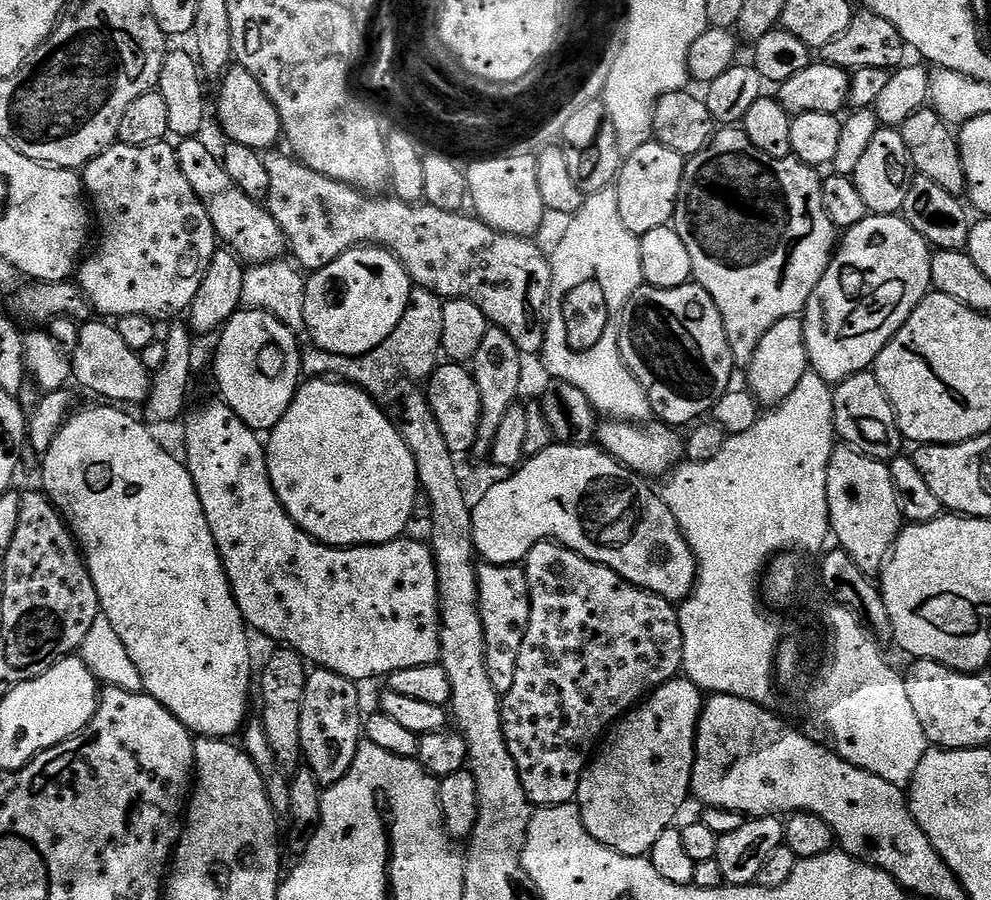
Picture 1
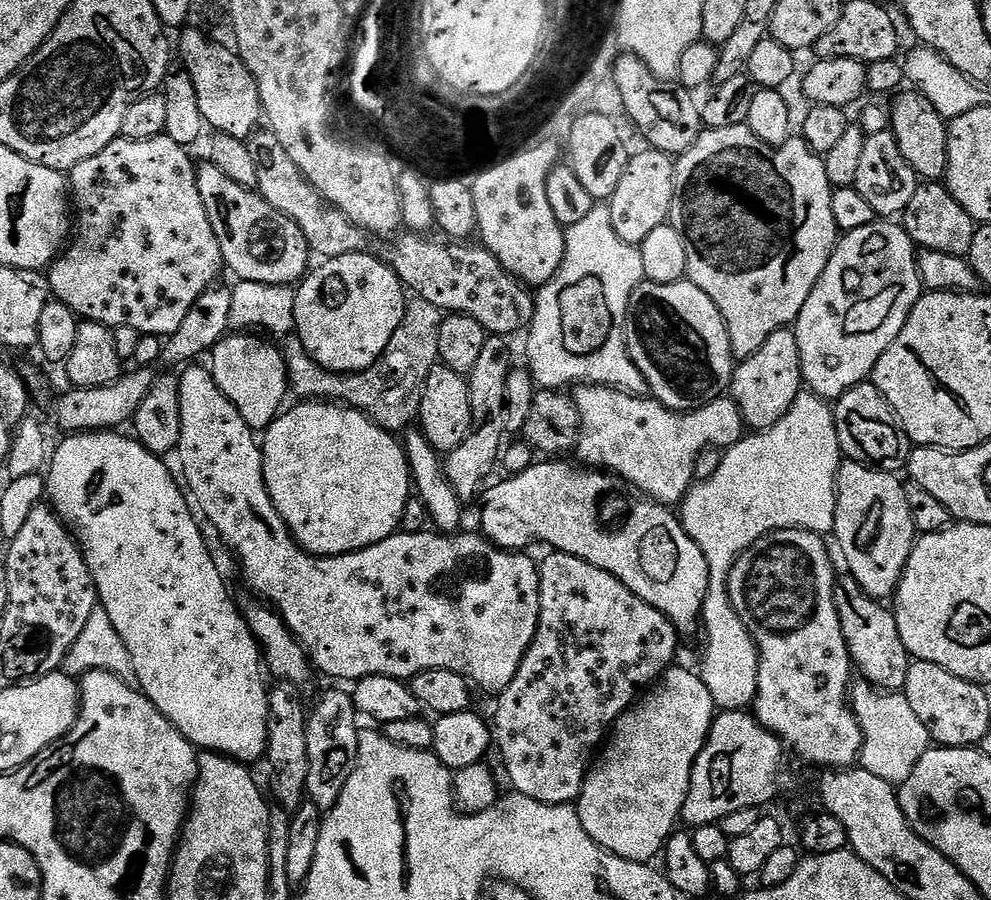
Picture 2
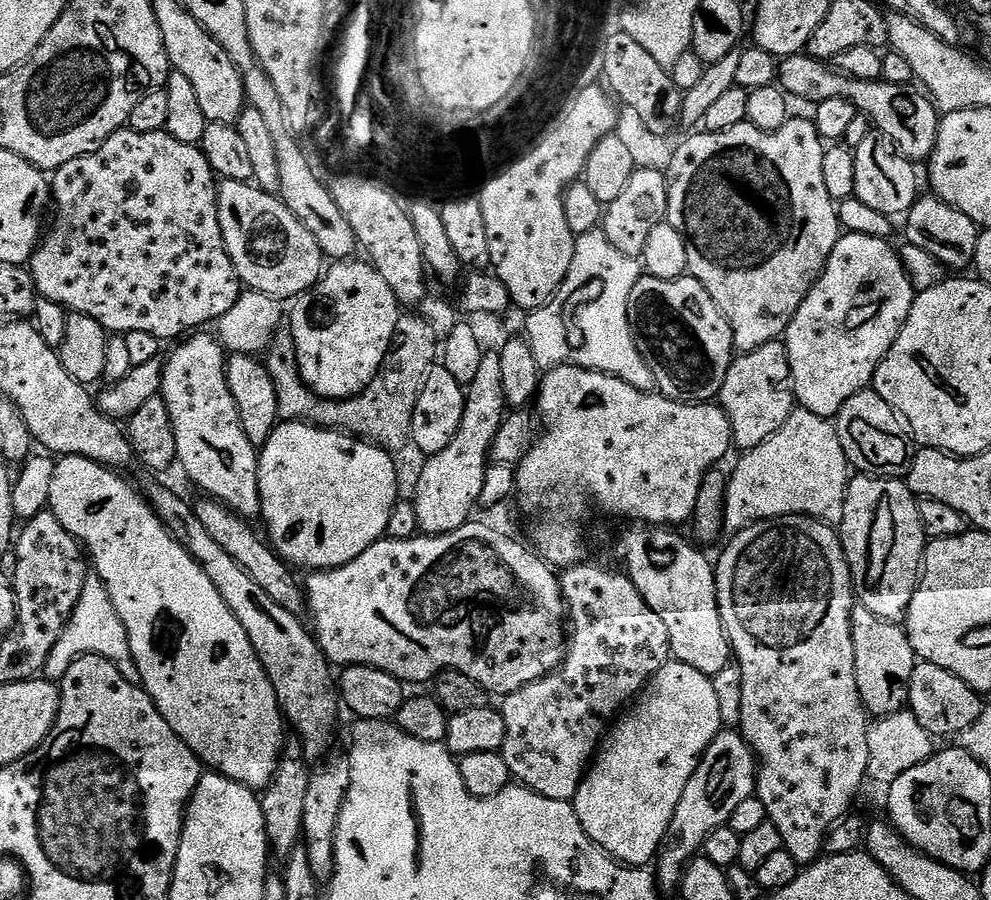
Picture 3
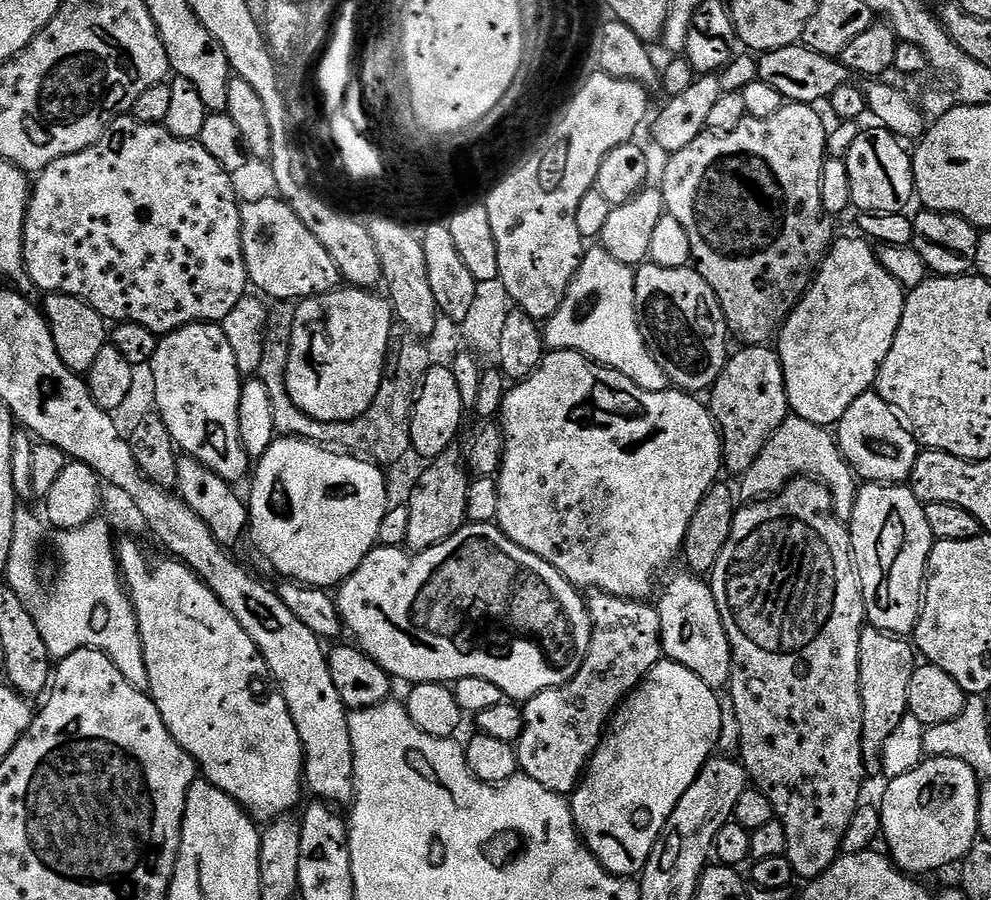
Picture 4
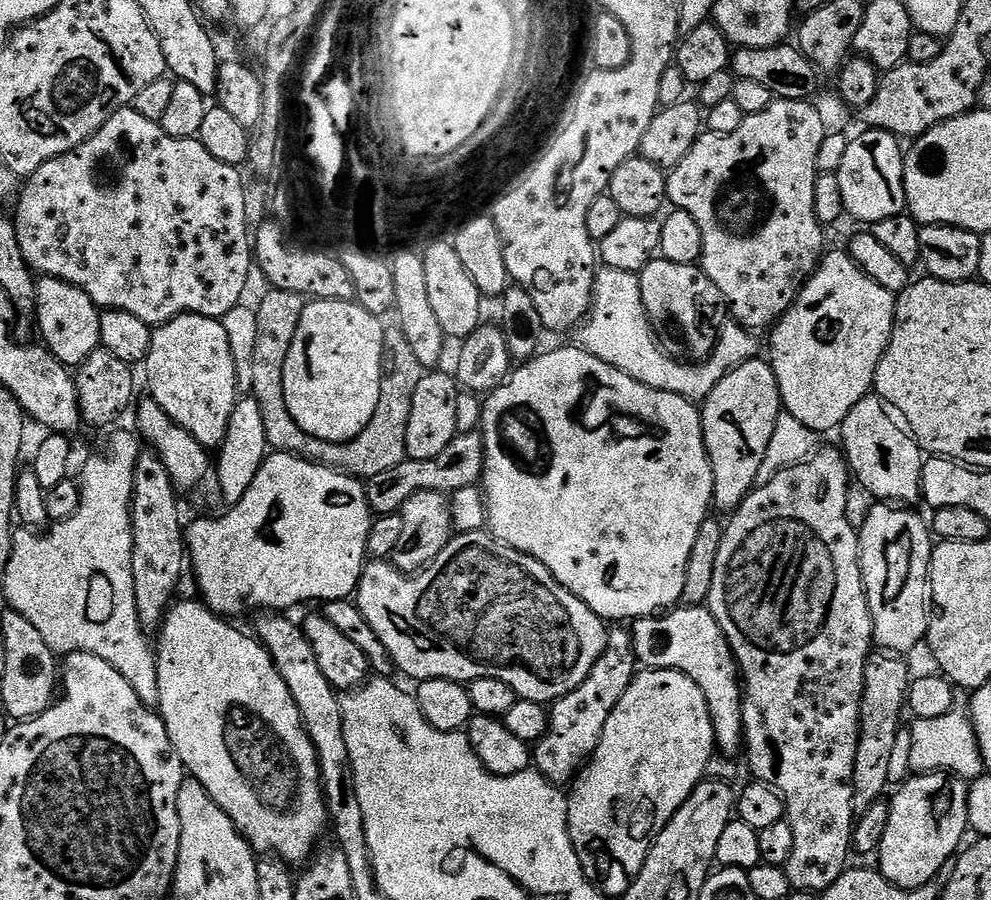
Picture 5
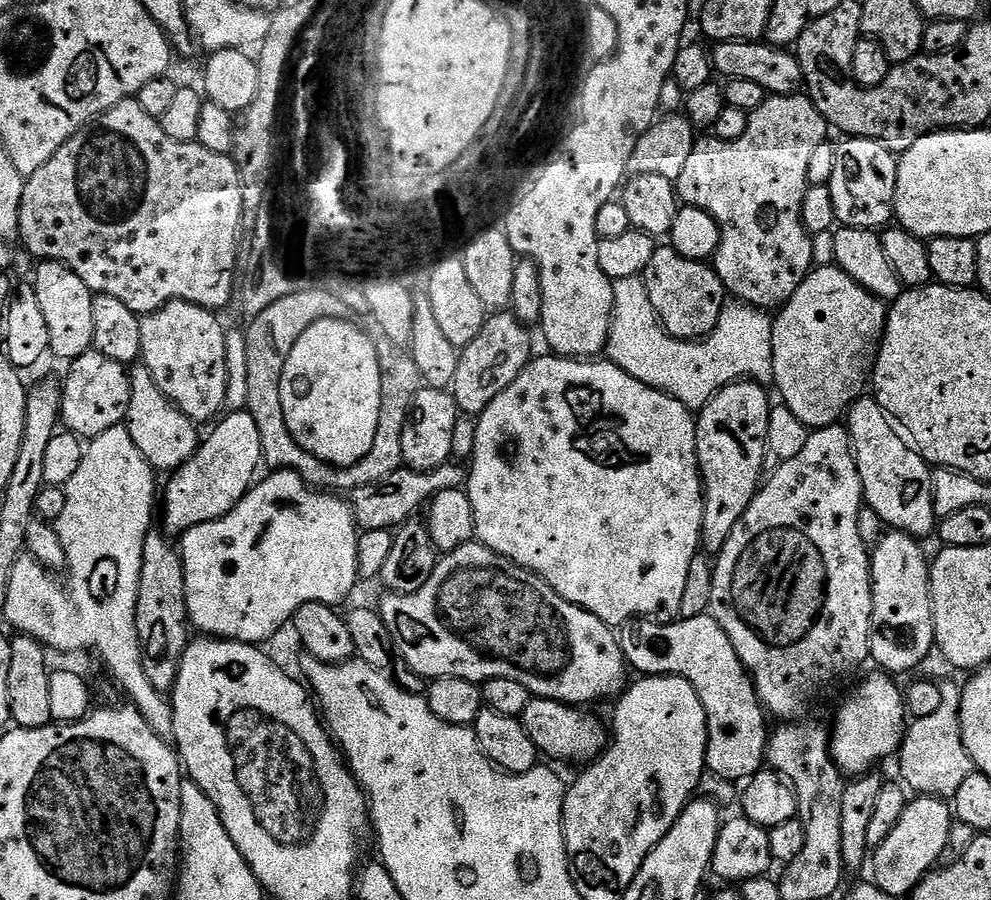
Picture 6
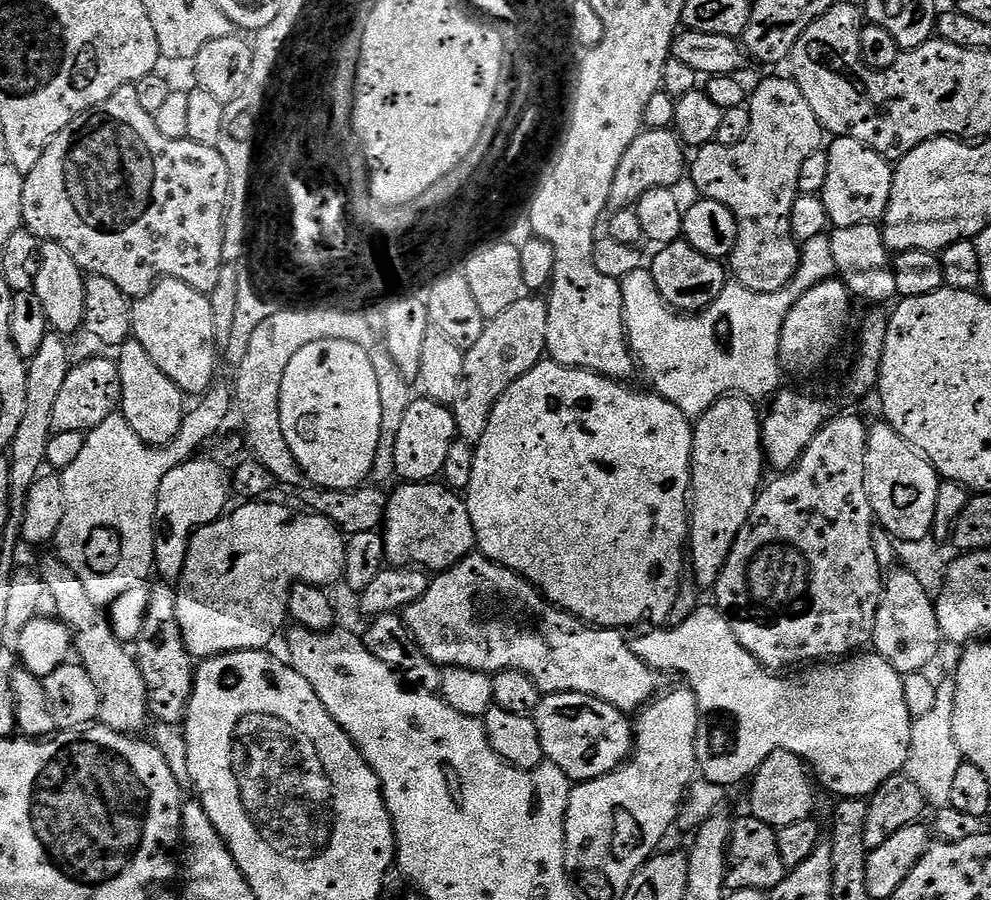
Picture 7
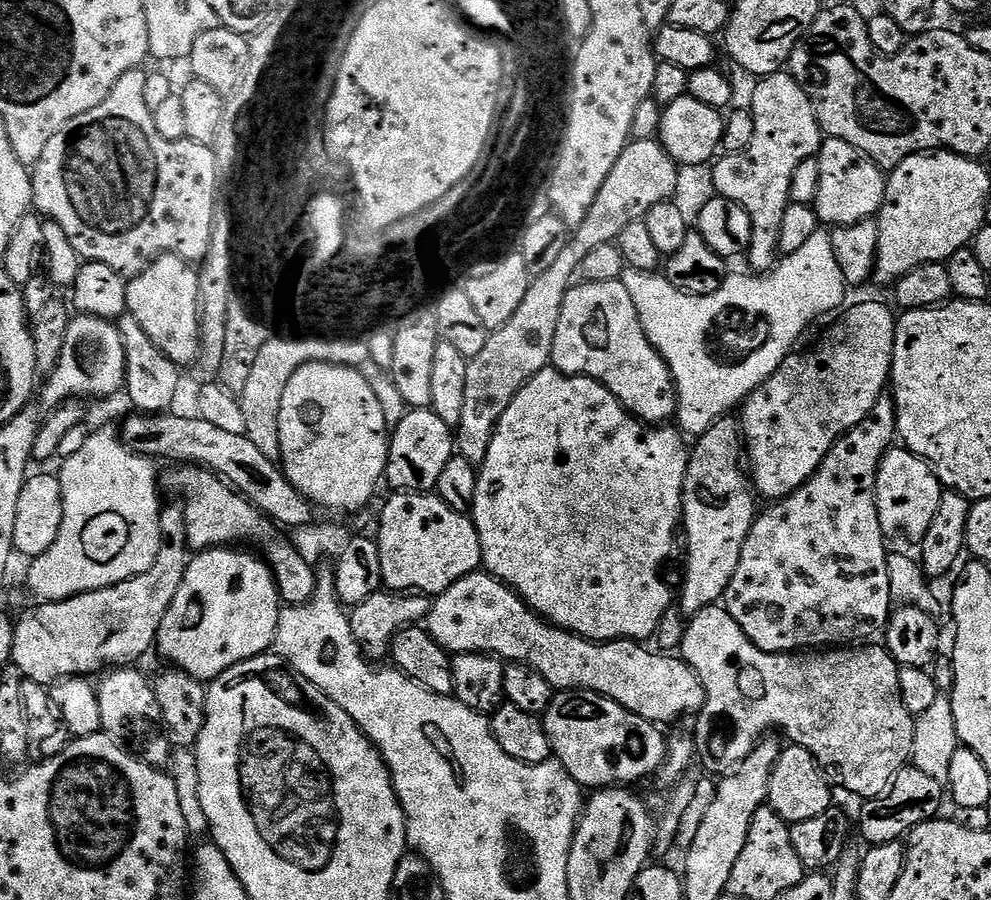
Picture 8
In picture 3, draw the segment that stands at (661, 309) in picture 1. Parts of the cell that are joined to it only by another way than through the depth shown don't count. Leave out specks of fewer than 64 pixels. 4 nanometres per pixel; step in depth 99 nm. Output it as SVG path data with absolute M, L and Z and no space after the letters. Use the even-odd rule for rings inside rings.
M641 275L640 281L630 290L628 303L628 321L632 327L632 335L637 341L649 340L652 344L660 344L660 348L641 347L640 353L656 379L659 395L677 400L683 404L706 404L715 401L722 390L722 382L726 382L726 374L734 359L732 347L732 331L718 306L714 306L714 298L706 294L702 282L693 276L682 275L673 280Z

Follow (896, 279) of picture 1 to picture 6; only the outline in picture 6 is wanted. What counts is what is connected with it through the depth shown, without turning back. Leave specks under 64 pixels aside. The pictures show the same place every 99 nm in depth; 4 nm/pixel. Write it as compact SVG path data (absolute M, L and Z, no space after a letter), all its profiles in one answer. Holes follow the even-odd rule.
M816 266L779 309L772 326L772 380L784 399L783 407L810 430L829 428L860 399L876 366L876 353L884 339L884 323L888 320L885 301L870 294L854 278L835 266Z

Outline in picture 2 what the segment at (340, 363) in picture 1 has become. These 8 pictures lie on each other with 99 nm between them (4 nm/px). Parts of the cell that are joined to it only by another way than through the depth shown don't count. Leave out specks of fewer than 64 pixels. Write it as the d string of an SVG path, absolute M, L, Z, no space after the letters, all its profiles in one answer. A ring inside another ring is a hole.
M419 298L409 299L402 322L398 330L394 330L394 338L390 338L390 346L386 346L379 362L355 374L341 374L323 368L310 358L300 336L285 336L282 351L288 371L288 387L305 401L339 402L346 408L357 408L366 413L376 425L390 433L403 433L417 423L424 383L440 358L438 330L444 318L445 313L438 306L430 306L430 302Z

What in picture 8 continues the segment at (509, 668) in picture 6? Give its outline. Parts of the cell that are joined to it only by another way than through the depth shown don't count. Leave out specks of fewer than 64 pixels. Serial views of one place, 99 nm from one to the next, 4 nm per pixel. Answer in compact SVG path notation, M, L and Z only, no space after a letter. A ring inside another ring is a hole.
M487 570L471 572L435 597L432 600L432 609L426 617L426 630L449 654L487 653L504 662L529 664L534 670L538 670L538 674L542 674L542 678L546 678L546 682L552 684L553 689L597 692L657 726L672 724L683 716L691 717L704 706L702 682L684 659L675 655L655 656L644 649L643 643L635 640L597 642L587 640L584 636L576 636L565 628L557 628L535 612L509 584Z

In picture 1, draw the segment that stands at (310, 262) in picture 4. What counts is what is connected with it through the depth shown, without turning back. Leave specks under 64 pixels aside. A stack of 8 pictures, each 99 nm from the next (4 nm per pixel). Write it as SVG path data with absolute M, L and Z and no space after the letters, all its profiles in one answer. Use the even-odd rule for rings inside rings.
M184 138L175 145L178 166L186 174L186 182L194 190L200 203L208 211L210 222L214 226L219 243L239 257L245 265L270 264L279 260L289 251L288 239L284 237L282 226L274 222L263 203L251 200L226 174L223 163L203 144L200 138Z

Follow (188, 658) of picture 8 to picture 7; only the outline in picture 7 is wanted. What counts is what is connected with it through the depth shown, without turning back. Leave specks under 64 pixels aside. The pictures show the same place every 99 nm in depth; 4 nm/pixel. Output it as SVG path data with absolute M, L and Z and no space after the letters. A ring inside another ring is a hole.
M244 502L241 508L233 507L231 511L215 520L212 524L204 524L192 535L192 541L188 547L186 566L184 574L178 581L176 588L176 613L178 614L178 626L182 630L182 638L188 647L188 653L194 658L207 658L209 656L224 656L228 652L255 652L269 647L268 643L280 632L280 627L290 616L290 597L297 582L314 584L317 586L329 586L344 575L346 566L345 533L341 532L331 520L324 516L319 516L316 512L301 510L299 507L291 508L288 504L264 504L268 502Z

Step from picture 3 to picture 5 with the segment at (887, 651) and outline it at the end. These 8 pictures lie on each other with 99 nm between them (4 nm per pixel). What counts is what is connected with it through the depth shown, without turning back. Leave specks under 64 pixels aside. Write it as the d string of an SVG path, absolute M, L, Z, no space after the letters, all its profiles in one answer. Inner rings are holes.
M896 654L869 655L864 671L864 699L860 702L860 741L854 754L853 813L870 810L875 800L889 787L890 754L894 754L896 736L902 730L900 715L906 712L906 693L910 683L907 659Z

